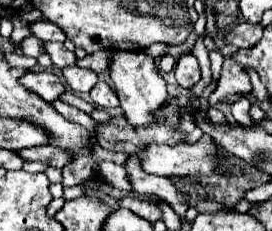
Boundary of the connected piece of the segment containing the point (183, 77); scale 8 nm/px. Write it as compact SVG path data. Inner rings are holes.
M184 54L178 58L178 64L174 68L176 80L182 88L192 88L198 80L200 80L200 68L198 68L198 60L194 54Z

